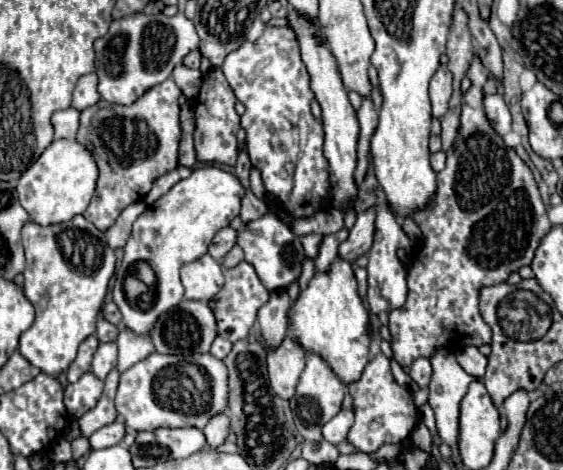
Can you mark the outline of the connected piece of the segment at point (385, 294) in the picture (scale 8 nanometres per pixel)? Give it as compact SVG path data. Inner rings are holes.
M379 202L375 204L375 234L373 234L373 246L369 250L369 264L367 264L367 272L369 272L369 310L371 314L377 312L391 312L399 306L403 306L405 298L407 298L407 272L401 264L401 260L397 258L397 248L414 247L405 232L401 230L401 224L397 222L395 212L391 210L391 206L387 202Z

